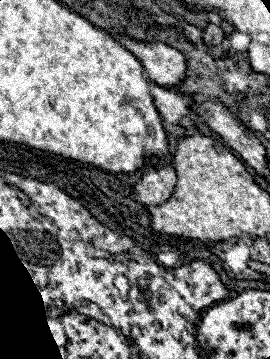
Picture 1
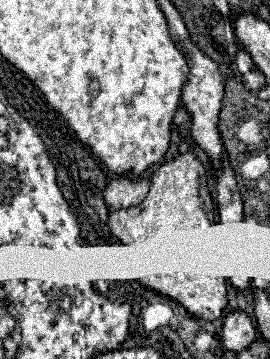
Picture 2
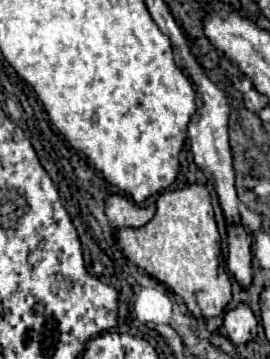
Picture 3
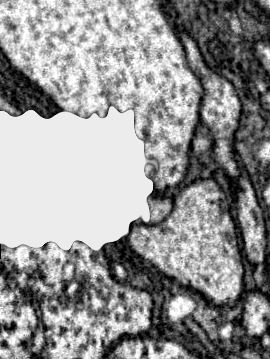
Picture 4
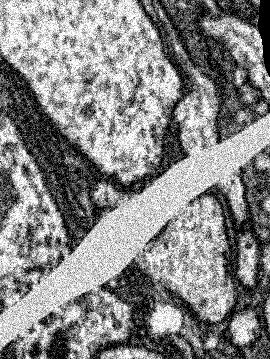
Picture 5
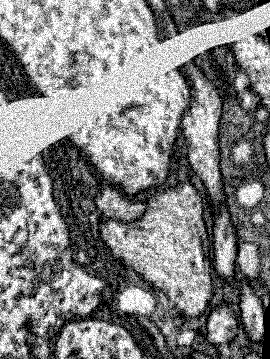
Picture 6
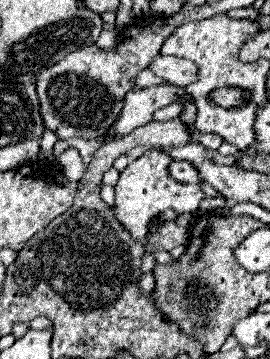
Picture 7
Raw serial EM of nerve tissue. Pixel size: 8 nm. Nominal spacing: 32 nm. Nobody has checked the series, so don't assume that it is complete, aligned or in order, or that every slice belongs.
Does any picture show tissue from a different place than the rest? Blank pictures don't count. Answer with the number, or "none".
7

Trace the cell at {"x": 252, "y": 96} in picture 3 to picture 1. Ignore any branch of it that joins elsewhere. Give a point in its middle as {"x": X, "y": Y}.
{"x": 215, "y": 35}

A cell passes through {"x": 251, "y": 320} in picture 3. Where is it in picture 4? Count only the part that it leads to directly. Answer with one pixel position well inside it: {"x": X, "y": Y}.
{"x": 257, "y": 318}

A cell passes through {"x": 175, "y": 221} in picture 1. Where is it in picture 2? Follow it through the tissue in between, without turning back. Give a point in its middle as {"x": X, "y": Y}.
{"x": 174, "y": 223}

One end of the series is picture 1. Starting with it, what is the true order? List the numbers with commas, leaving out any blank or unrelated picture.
1, 4, 2, 6, 5, 3

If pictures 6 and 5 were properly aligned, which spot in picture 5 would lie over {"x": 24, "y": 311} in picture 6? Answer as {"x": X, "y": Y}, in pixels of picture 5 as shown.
{"x": 54, "y": 335}

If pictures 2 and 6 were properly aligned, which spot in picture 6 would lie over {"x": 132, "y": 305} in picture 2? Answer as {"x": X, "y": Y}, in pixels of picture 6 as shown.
{"x": 111, "y": 281}

